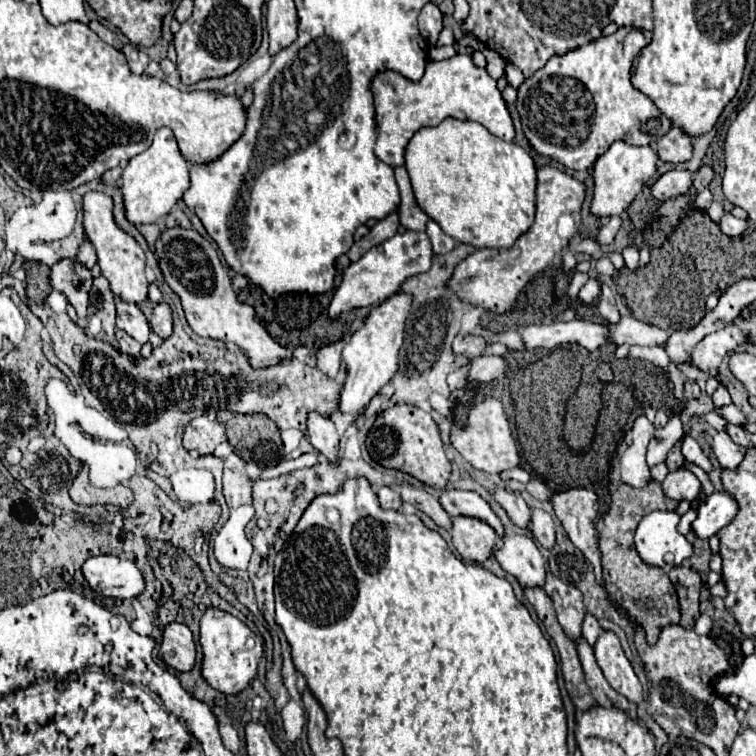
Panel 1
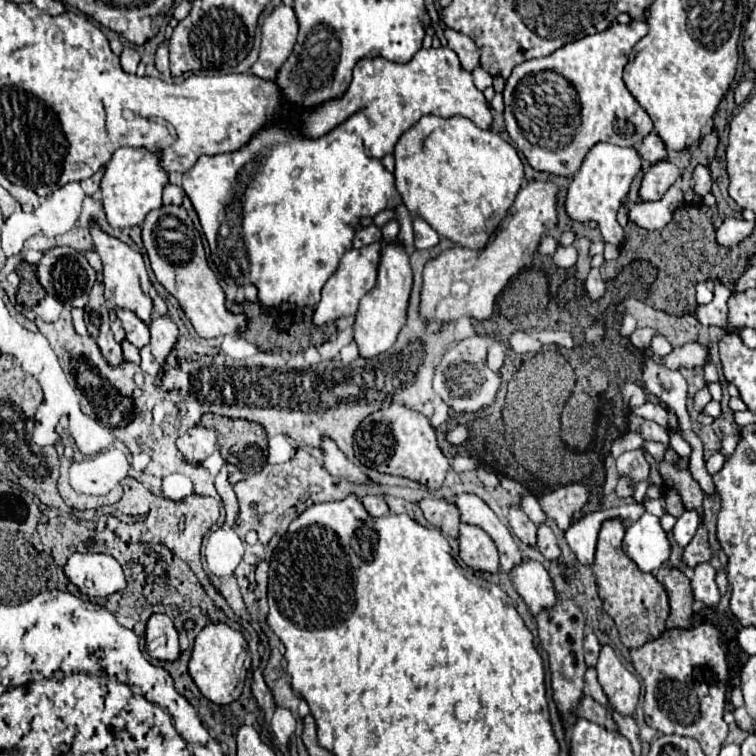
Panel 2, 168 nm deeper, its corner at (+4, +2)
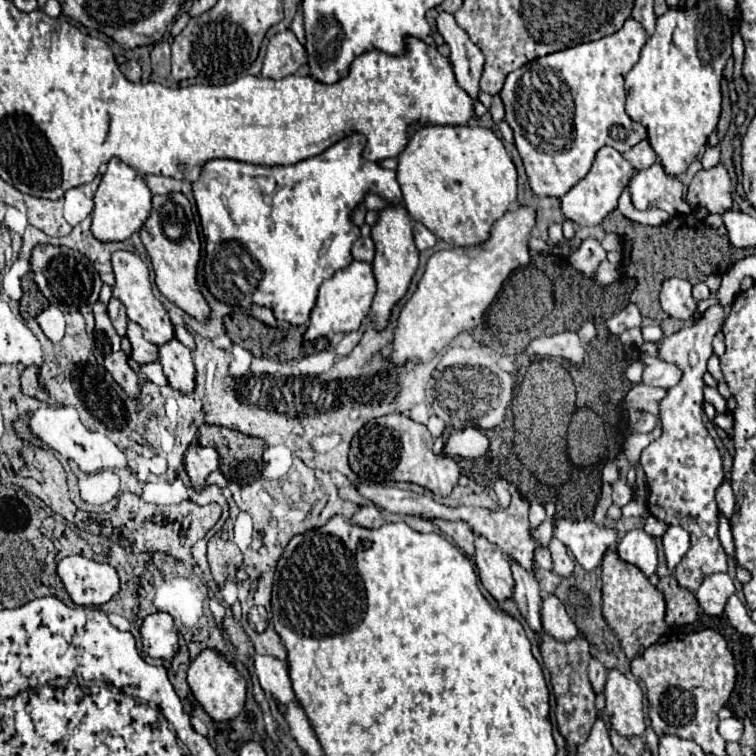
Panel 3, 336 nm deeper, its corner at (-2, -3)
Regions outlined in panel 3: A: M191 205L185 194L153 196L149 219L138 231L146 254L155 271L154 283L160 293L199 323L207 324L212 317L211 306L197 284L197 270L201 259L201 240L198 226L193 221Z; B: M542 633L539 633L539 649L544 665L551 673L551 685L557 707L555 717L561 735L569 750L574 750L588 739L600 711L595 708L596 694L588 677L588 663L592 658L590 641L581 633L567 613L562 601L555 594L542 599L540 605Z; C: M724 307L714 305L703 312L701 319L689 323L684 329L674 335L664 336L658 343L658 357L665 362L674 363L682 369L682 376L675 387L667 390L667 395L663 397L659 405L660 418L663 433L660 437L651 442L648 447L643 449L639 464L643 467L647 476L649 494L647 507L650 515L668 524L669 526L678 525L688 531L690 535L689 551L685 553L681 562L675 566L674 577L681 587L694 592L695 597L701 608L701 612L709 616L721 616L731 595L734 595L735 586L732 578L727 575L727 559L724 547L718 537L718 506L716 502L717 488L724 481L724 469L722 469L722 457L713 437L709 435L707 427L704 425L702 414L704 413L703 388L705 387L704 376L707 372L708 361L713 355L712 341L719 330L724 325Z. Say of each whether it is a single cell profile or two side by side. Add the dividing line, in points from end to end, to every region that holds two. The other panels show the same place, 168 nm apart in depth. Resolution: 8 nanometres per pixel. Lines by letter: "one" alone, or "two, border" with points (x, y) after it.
A: one
B: two, border (579, 631), (567, 641), (558, 640), (548, 632), (542, 632)
C: two, border (725, 573), (713, 572), (709, 574), (694, 592)

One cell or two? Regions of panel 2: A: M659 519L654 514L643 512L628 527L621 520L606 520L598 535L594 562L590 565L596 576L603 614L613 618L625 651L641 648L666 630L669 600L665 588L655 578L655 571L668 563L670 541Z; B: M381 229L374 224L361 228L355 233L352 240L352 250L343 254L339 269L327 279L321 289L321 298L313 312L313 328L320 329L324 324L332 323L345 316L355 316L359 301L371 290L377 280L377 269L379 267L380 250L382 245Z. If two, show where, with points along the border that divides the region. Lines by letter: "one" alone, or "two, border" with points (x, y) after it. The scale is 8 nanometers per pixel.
A: two, border (626, 527), (621, 541), (622, 550), (642, 571), (654, 573)
B: two, border (379, 243), (374, 242), (352, 249)

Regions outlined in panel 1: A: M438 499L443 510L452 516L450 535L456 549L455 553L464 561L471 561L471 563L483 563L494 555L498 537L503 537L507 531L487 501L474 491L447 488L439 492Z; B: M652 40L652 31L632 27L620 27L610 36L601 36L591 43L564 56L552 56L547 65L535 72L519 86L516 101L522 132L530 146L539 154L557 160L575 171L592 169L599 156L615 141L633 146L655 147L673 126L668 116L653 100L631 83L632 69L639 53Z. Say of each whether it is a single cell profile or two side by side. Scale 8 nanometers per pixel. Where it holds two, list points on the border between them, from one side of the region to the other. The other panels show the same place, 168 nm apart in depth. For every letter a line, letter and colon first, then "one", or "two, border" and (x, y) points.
A: two, border (452, 517), (458, 514), (478, 517), (498, 536)
B: one

